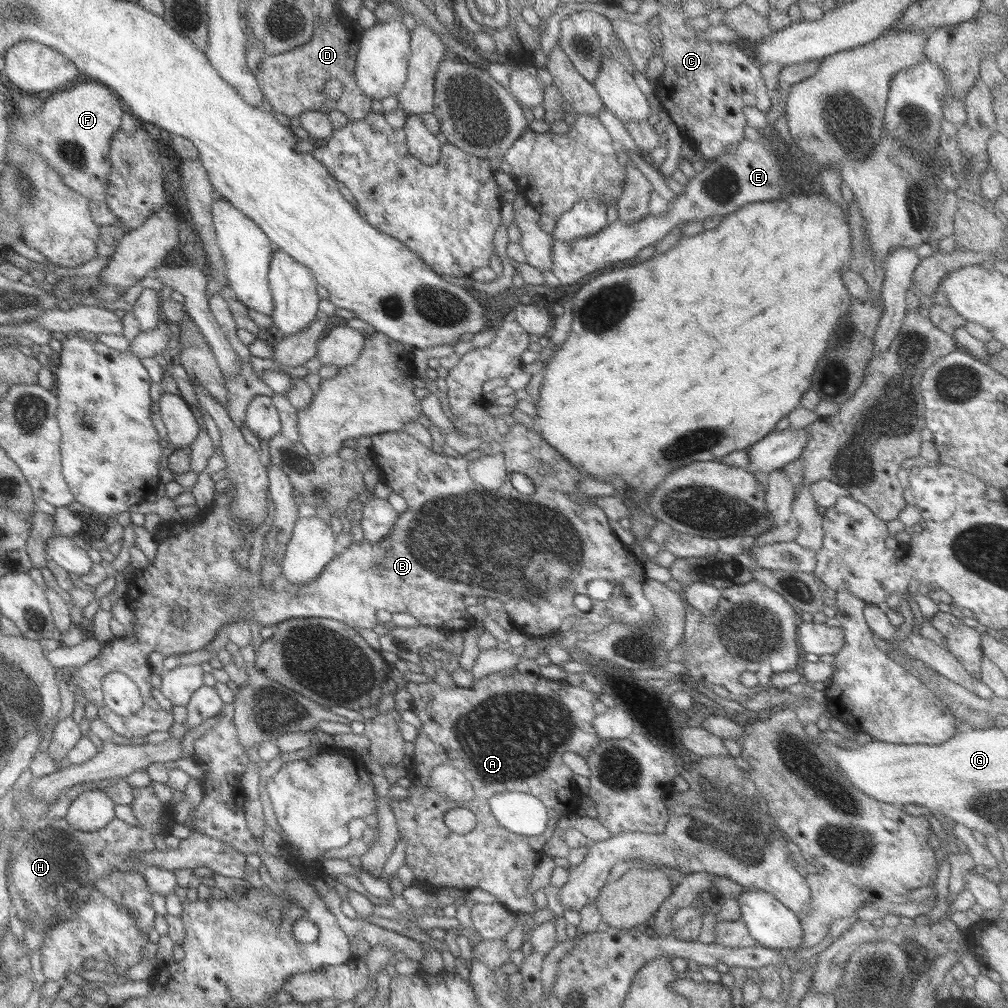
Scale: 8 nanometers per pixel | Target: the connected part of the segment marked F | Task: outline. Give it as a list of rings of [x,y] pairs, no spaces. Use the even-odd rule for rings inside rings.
[[[81,78],[68,90],[58,91],[50,98],[44,97],[42,106],[32,114],[13,113],[9,116],[10,137],[24,143],[30,151],[42,155],[48,167],[56,170],[64,184],[90,200],[92,219],[98,227],[96,238],[96,258],[110,258],[116,250],[118,241],[130,230],[120,226],[120,220],[112,214],[106,204],[110,141],[116,130],[120,129],[120,118],[124,114],[123,101],[118,95],[101,83]]]

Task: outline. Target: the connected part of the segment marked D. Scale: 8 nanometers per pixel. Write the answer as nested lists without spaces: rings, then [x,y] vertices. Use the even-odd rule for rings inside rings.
[[[339,8],[334,9],[334,13],[330,15],[330,19],[326,23],[324,21],[320,22],[318,13],[314,12],[312,15],[314,16],[314,32],[312,38],[306,44],[283,54],[265,56],[258,64],[254,74],[258,80],[263,98],[266,98],[266,102],[272,106],[272,112],[284,114],[288,118],[299,117],[308,111],[318,111],[328,115],[332,110],[338,110],[338,112],[345,114],[350,122],[362,120],[370,114],[372,99],[360,91],[360,88],[356,85],[354,68],[356,68],[355,62],[361,33],[354,28],[354,21],[342,14]],[[330,80],[338,80],[344,87],[342,96],[338,100],[331,99],[324,91],[326,82]]]

